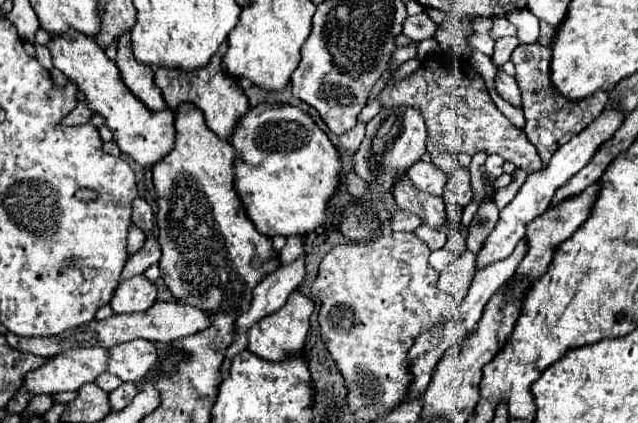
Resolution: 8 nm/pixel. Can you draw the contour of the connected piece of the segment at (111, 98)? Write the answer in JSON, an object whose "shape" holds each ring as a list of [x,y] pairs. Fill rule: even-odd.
{"shape":[[[66,32],[62,38],[52,38],[48,44],[48,50],[52,54],[54,66],[68,76],[80,92],[84,92],[88,108],[94,114],[100,114],[106,120],[106,126],[112,132],[112,142],[118,144],[122,154],[128,154],[134,158],[140,166],[154,166],[158,160],[162,160],[172,148],[174,148],[174,112],[170,108],[152,112],[146,108],[122,82],[120,72],[116,64],[104,54],[104,50],[94,42],[94,38],[82,36],[80,32]]]}

